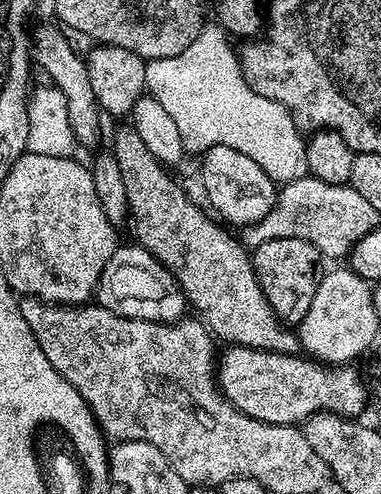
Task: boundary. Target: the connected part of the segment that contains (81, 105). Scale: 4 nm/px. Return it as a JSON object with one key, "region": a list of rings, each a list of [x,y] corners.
{"region":[[[54,22],[43,23],[33,31],[33,51],[43,70],[48,71],[50,82],[65,95],[68,102],[69,122],[76,140],[87,147],[95,147],[99,143],[99,134],[103,131],[103,123],[99,120],[101,108],[93,93],[93,85],[89,85],[89,73],[84,56],[71,47],[71,40],[62,26]]]}

